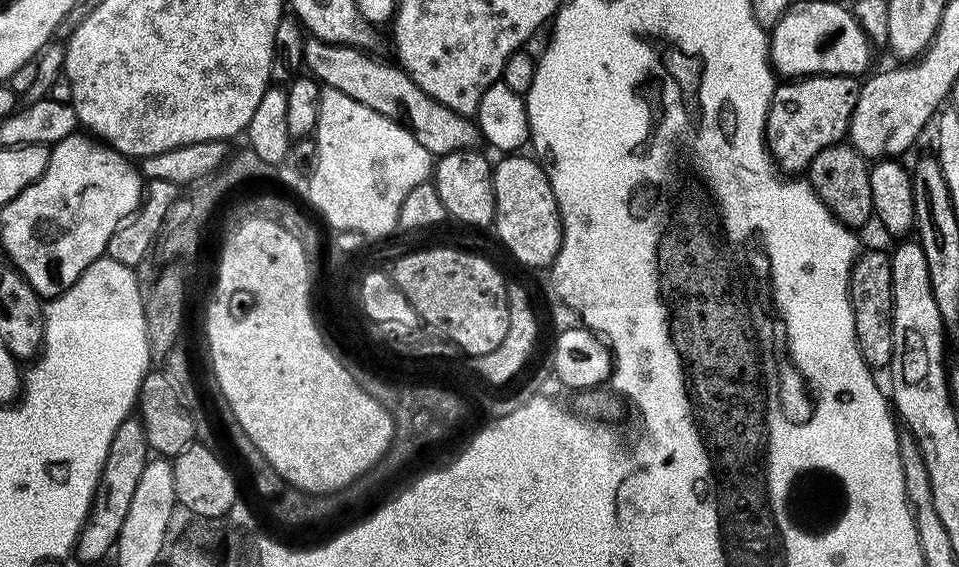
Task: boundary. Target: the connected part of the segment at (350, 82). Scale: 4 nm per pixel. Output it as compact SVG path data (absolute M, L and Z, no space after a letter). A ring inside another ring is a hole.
M308 38L304 41L303 63L306 68L308 64L307 71L319 80L324 88L338 90L342 94L346 94L346 98L354 98L354 102L362 102L362 106L370 106L370 110L378 110L378 114L398 121L414 134L414 138L418 142L422 142L422 146L426 146L426 150L431 152L433 157L439 158L451 152L472 150L479 145L476 143L481 143L482 137L475 119L458 114L454 110L442 106L434 98L430 98L430 94L426 94L420 89L411 76L395 63L387 64L384 60L375 60L374 57L368 55L372 54L363 48L354 48L350 44L328 44L325 40L315 38Z

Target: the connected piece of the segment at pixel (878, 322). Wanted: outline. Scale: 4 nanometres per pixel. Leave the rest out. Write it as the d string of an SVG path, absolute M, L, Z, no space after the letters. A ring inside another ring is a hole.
M880 248L861 251L852 264L848 279L848 293L852 299L852 321L856 331L856 347L864 355L869 368L887 369L892 363L894 330L892 329L892 283L890 282L891 255Z

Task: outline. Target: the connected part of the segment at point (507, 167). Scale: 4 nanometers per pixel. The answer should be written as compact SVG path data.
M504 154L500 161L495 161L492 170L492 185L496 199L496 219L494 229L500 235L499 243L507 249L507 255L517 260L518 265L527 266L529 269L542 269L551 265L556 255L560 253L560 243L564 237L564 225L560 223L558 202L554 198L554 190L544 172L544 165L539 159L524 154Z

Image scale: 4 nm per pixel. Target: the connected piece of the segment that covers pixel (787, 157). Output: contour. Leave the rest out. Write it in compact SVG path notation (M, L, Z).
M810 76L792 78L777 87L770 102L764 139L781 173L803 173L818 150L826 150L826 146L841 143L847 137L854 106L858 106L860 85L855 76Z

